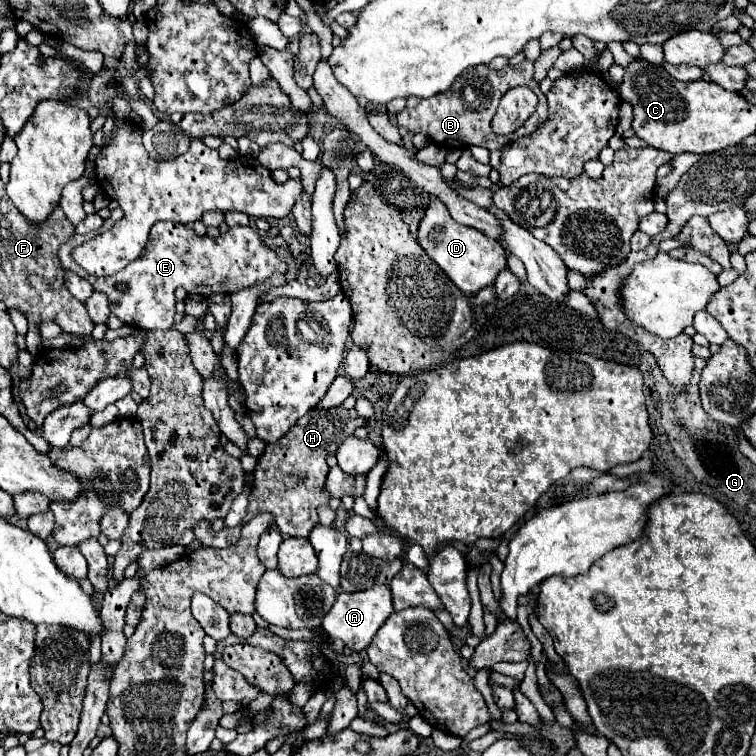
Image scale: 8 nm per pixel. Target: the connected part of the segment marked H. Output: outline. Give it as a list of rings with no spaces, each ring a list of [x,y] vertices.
[[[316,409],[300,417],[292,431],[284,439],[266,445],[258,465],[254,469],[254,487],[250,493],[250,505],[244,517],[244,523],[252,517],[268,511],[274,515],[276,527],[284,537],[302,537],[308,539],[310,531],[318,525],[318,507],[326,505],[330,495],[324,491],[324,479],[328,475],[326,457],[334,455],[340,443],[350,437],[358,427],[366,427],[368,419],[360,417],[356,409]]]

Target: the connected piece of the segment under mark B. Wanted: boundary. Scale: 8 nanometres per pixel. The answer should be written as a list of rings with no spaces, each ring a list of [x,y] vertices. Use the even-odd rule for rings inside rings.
[[[524,59],[520,65],[506,65],[498,71],[490,69],[488,65],[472,67],[464,73],[466,77],[460,75],[460,79],[456,79],[456,83],[452,83],[452,87],[448,91],[442,91],[440,95],[432,95],[428,99],[408,97],[408,105],[404,111],[396,115],[396,123],[408,127],[414,133],[426,133],[442,149],[462,149],[468,145],[482,145],[482,147],[488,147],[490,151],[502,149],[504,145],[510,143],[510,139],[516,139],[518,135],[530,135],[540,125],[540,121],[548,119],[546,95],[540,91],[538,83],[532,79],[532,73],[534,73],[534,67],[532,67],[532,61],[528,59]],[[516,85],[528,85],[538,95],[538,107],[532,113],[532,117],[528,117],[528,121],[514,133],[496,135],[490,127],[490,121],[496,113],[500,97]]]

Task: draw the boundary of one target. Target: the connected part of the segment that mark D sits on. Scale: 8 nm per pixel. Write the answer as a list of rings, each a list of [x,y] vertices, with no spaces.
[[[434,199],[424,211],[424,217],[418,225],[416,241],[442,271],[476,271],[476,293],[484,287],[492,287],[498,273],[506,269],[506,257],[500,243],[494,239],[488,239],[484,233],[476,229],[468,229],[456,223],[448,215],[448,209],[444,207],[444,203],[440,203],[438,199]]]

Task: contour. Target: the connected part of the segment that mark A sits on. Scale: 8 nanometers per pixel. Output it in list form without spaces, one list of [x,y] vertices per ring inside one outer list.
[[[376,585],[372,589],[356,591],[356,593],[338,593],[336,603],[332,605],[332,609],[322,619],[322,627],[332,639],[340,639],[348,647],[352,647],[354,651],[362,651],[370,645],[372,637],[382,627],[382,623],[390,617],[392,611],[394,611],[392,609],[392,597],[390,597],[388,587],[384,587],[384,585]]]

